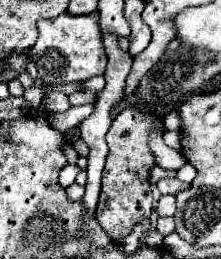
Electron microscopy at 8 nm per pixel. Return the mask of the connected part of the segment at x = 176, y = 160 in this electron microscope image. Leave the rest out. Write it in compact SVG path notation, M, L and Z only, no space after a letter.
M153 133L153 135L149 137L149 141L151 141L149 145L151 145L151 151L153 151L153 155L155 155L157 165L161 165L161 167L165 167L165 169L177 171L177 169L181 169L181 167L187 163L187 159L183 159L183 153L181 153L181 151L171 149L171 147L167 147L167 145L163 143L163 135Z

